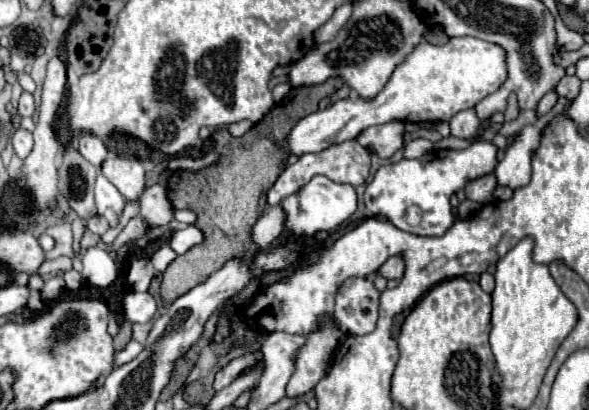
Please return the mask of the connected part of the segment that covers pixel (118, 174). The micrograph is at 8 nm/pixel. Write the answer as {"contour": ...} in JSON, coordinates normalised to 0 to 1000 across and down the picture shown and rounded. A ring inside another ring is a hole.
{"contour":[[[185,373],[168,417],[212,476],[216,490],[233,485],[246,461],[246,407],[236,388]]]}

